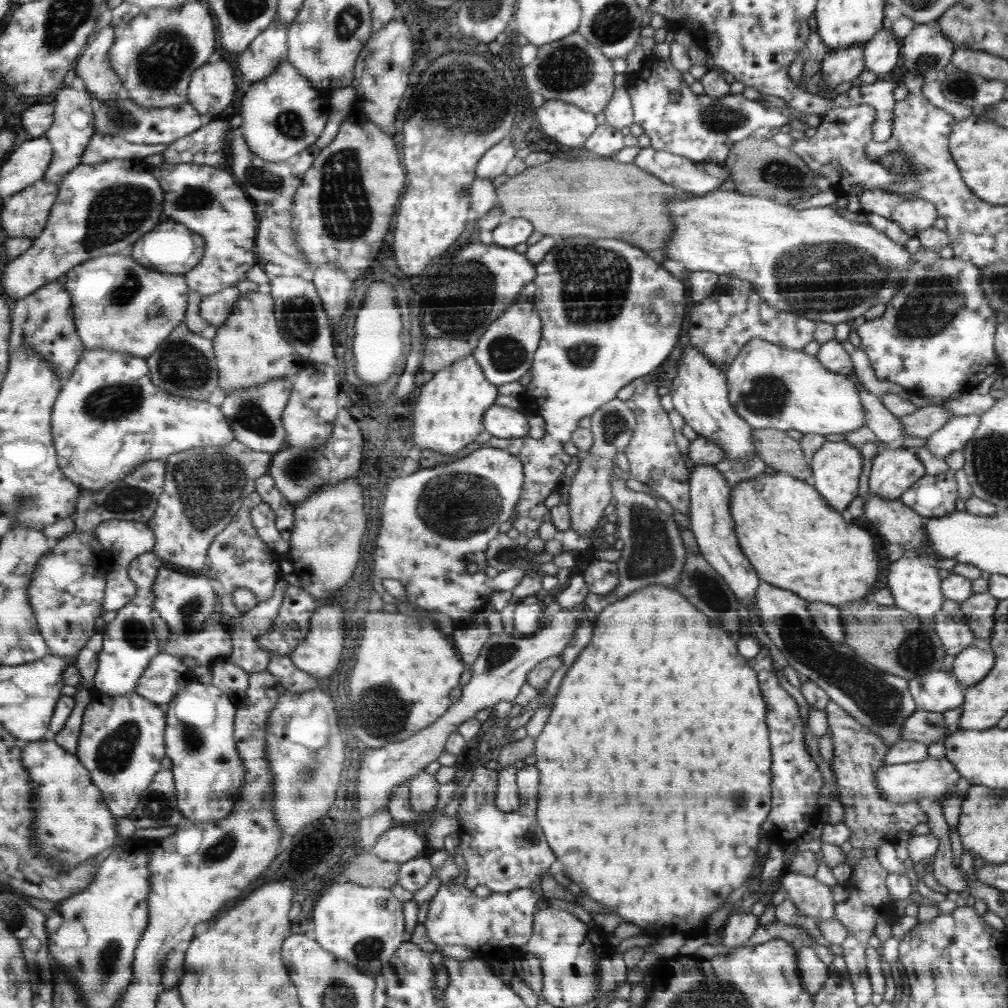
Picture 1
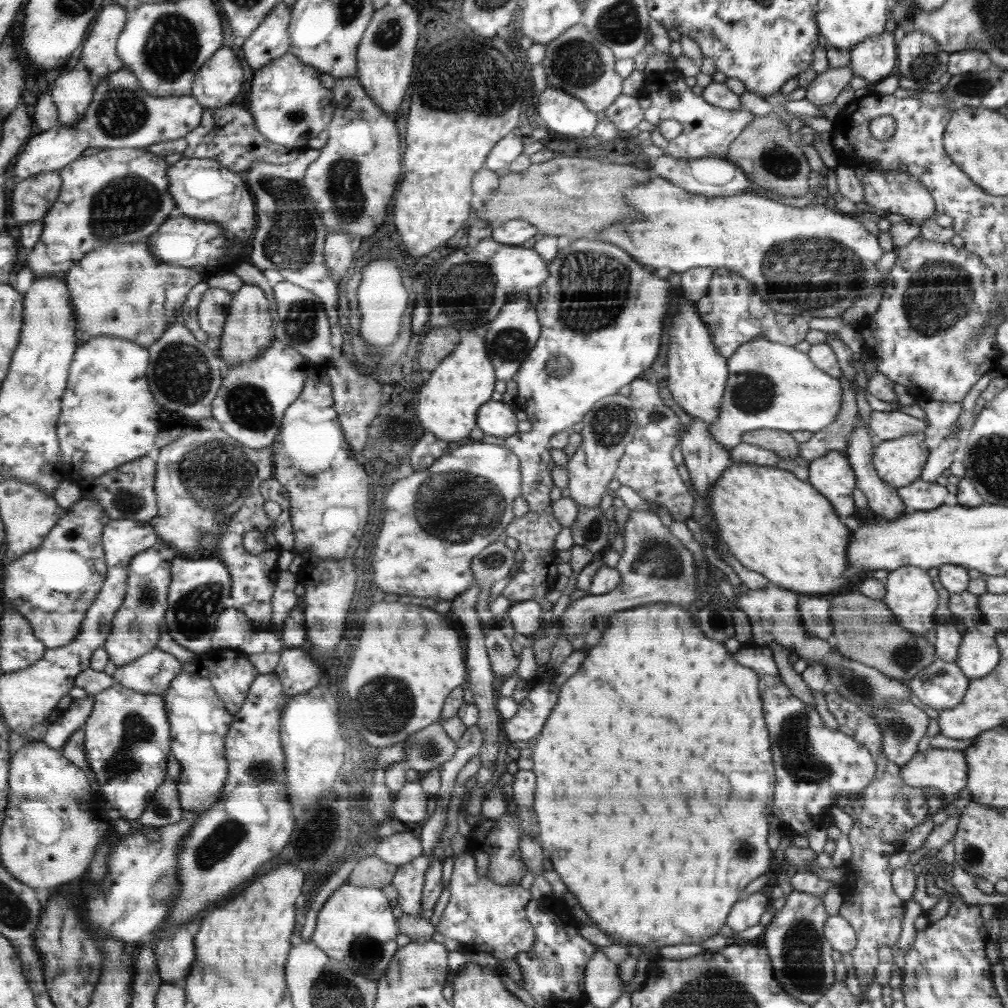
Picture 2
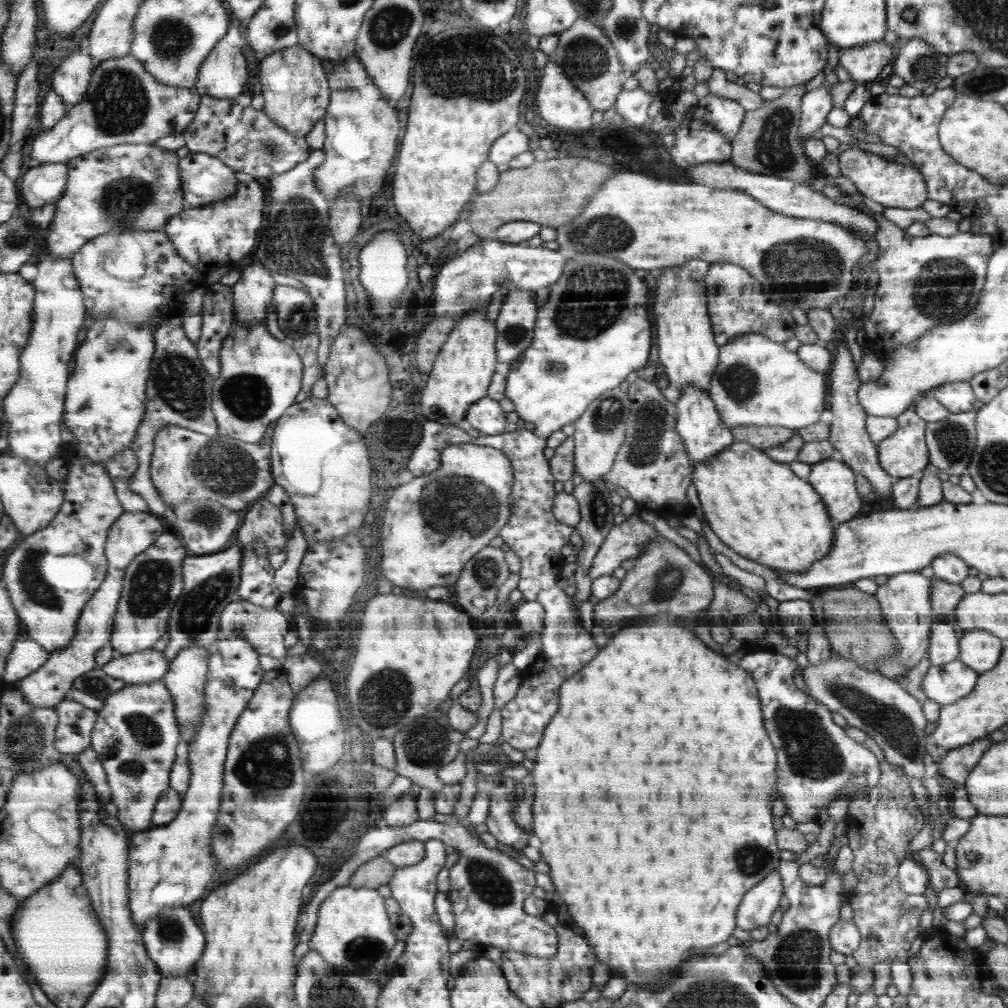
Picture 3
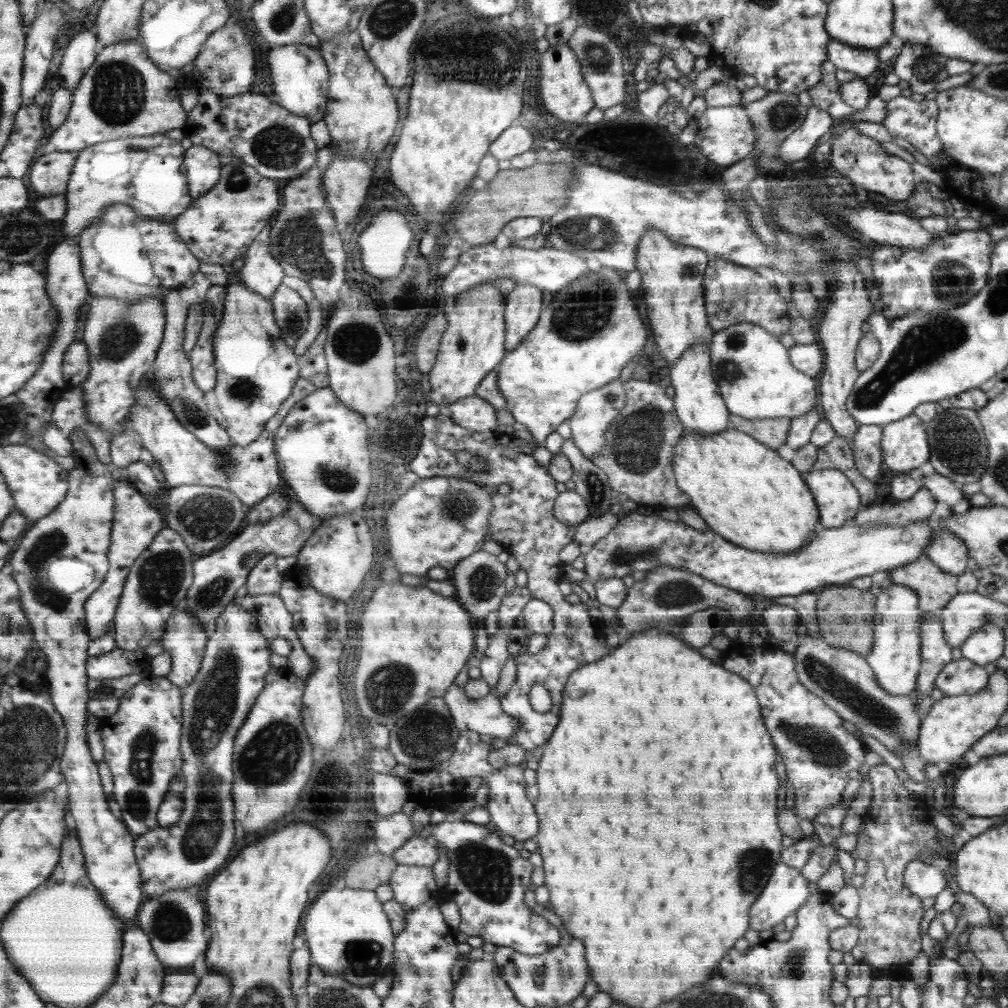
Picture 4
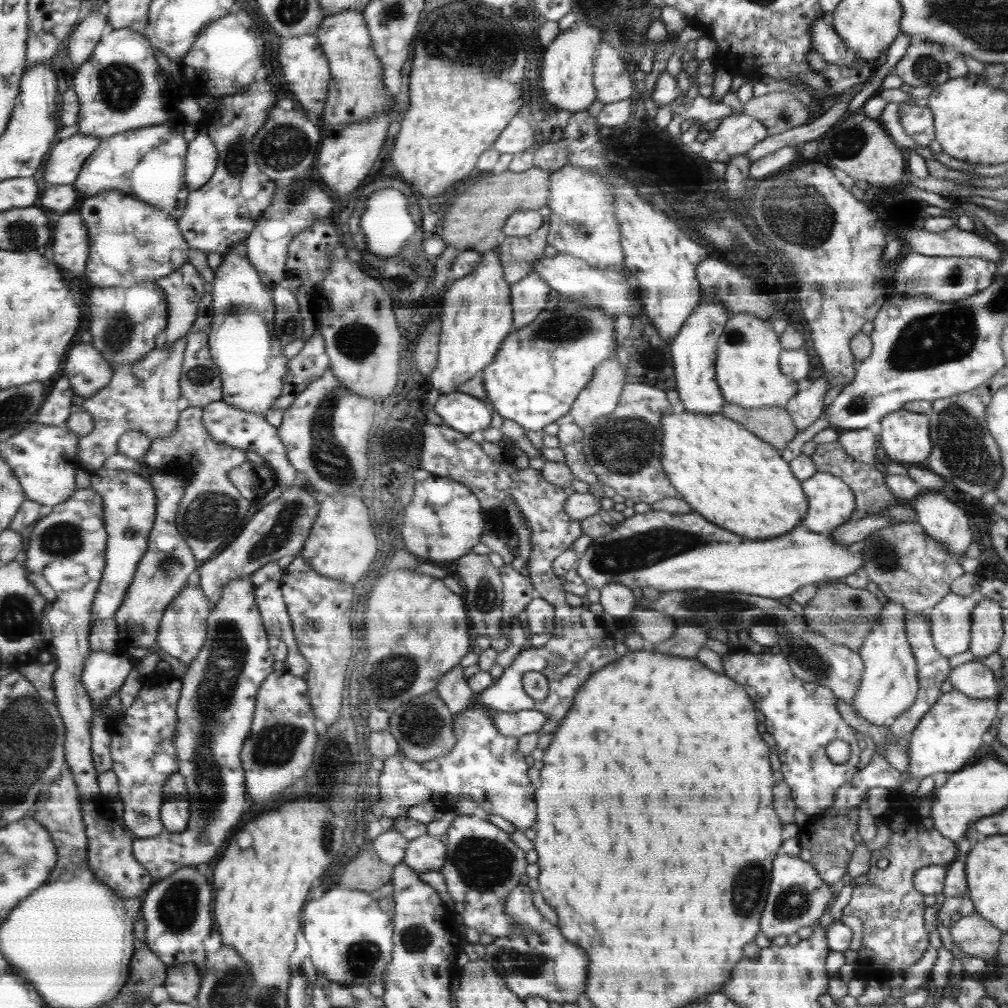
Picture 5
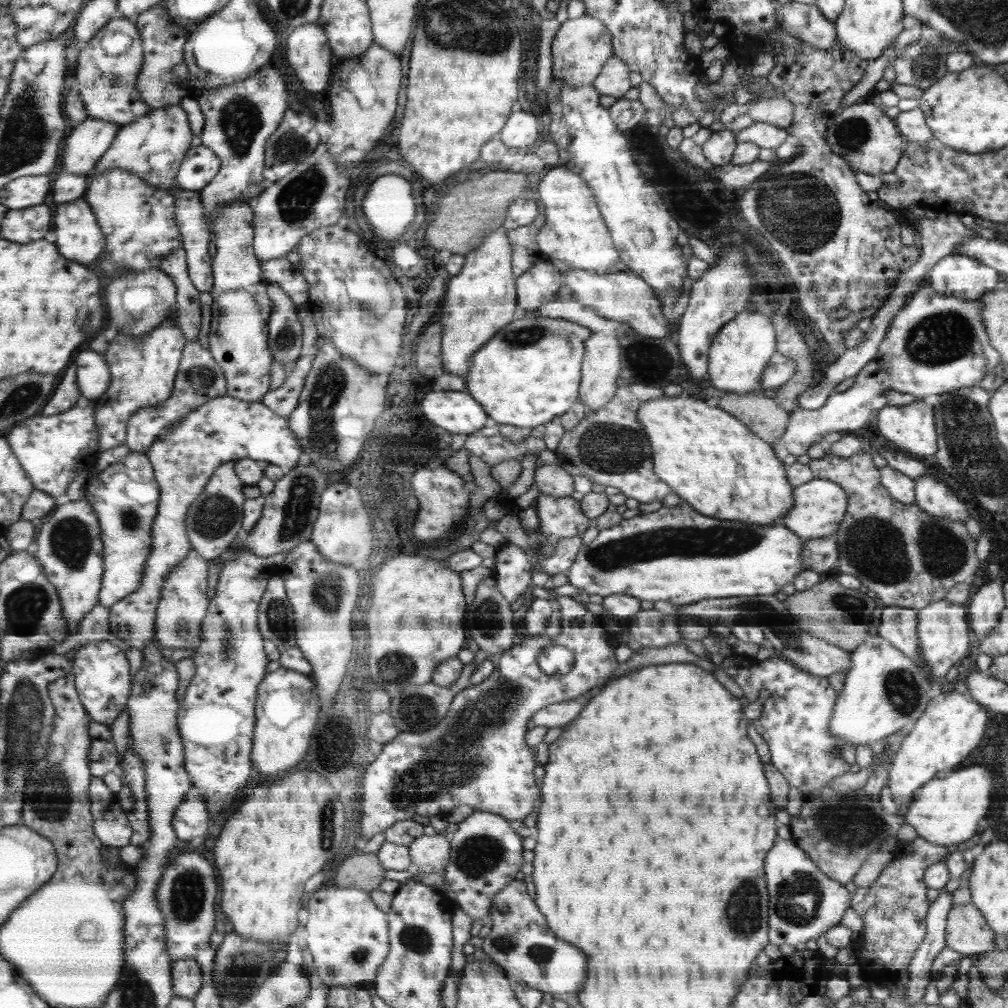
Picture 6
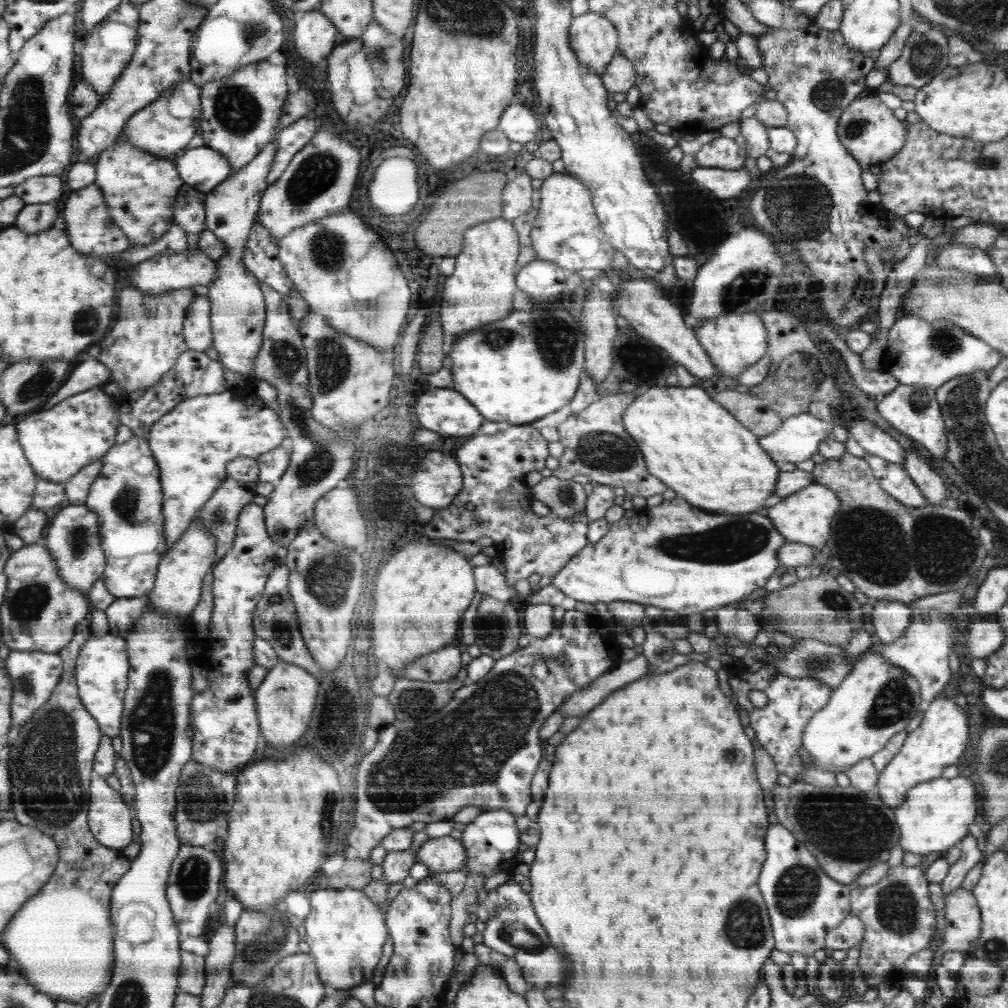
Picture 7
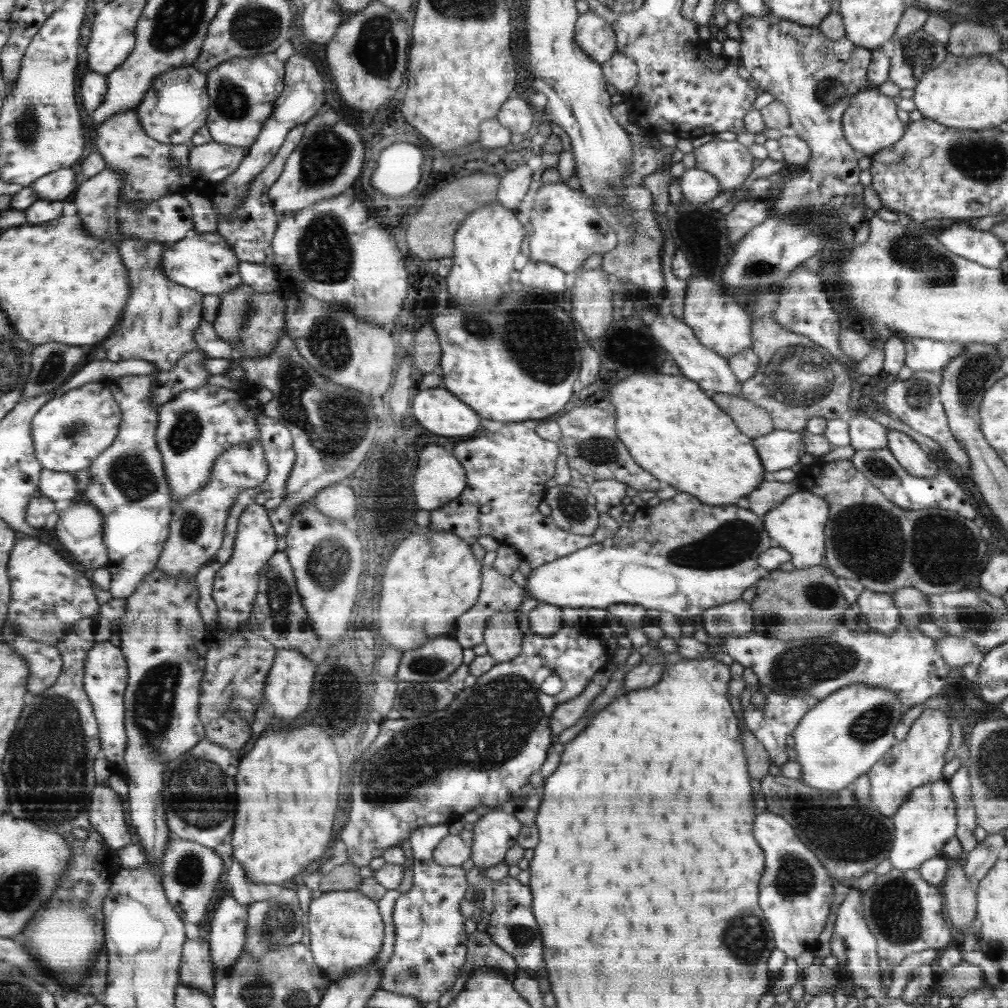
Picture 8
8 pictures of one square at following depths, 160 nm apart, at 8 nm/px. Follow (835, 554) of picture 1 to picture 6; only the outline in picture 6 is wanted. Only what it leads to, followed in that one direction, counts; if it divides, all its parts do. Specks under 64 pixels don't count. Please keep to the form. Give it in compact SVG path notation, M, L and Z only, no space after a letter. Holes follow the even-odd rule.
M681 394L676 397L663 395L662 398L655 398L653 401L645 402L638 410L637 418L646 431L650 444L653 449L653 470L657 473L657 477L664 482L674 486L672 490L682 500L686 501L694 510L701 512L703 515L710 515L712 518L722 520L738 520L742 522L751 522L752 524L769 524L780 523L780 520L793 508L796 499L793 497L794 486L789 482L788 466L780 461L774 455L773 445L762 439L759 435L754 434L740 419L734 415L730 415L728 411L722 410L720 407L711 408L705 402L705 396L692 396L689 394Z

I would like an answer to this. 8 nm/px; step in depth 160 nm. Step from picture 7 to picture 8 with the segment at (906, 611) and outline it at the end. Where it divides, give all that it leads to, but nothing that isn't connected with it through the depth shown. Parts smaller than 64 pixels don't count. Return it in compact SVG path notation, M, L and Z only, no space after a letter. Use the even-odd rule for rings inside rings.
M864 589L855 602L865 627L882 634L892 634L901 627L901 616L893 595Z

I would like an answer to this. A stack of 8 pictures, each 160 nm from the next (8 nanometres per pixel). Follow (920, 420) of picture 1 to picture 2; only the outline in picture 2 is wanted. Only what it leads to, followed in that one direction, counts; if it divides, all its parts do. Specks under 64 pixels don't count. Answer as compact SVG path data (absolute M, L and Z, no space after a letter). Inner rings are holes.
M872 412L870 428L873 440L880 444L906 434L916 434L927 429L927 422L904 414L904 412Z

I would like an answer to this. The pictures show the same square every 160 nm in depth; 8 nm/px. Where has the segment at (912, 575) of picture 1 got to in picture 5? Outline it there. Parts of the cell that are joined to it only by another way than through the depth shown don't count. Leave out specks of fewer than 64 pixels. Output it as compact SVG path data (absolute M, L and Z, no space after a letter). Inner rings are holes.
M888 601L880 616L878 626L865 637L859 654L865 663L861 686L853 700L853 708L858 716L876 726L889 725L902 713L908 712L917 698L916 655L905 633L905 606Z

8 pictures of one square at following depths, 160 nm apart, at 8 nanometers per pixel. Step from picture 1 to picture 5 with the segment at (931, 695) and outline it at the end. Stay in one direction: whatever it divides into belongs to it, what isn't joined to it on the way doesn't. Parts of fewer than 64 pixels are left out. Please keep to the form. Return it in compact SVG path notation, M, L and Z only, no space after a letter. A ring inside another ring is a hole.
M980 660L968 661L951 669L950 684L953 690L963 692L976 698L995 698L1000 700L1000 692L996 685L996 676Z

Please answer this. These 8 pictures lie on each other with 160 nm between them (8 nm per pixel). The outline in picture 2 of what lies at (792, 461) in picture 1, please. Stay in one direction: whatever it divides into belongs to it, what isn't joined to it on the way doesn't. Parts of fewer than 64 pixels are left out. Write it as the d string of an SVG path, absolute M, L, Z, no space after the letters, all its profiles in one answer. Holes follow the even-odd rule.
M774 429L751 430L744 434L744 442L775 452L782 459L799 456L799 442L791 433Z

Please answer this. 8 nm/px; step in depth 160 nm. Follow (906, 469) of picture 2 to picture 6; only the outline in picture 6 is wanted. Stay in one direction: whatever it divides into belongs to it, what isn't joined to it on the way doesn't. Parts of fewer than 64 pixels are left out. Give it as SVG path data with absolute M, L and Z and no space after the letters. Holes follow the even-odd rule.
M924 398L906 406L886 406L876 417L880 434L896 448L918 456L936 454L936 412L924 403Z

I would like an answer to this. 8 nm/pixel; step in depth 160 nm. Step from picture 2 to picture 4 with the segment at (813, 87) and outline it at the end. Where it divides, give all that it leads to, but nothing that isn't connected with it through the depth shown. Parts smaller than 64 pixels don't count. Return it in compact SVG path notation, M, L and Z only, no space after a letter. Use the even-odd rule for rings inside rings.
M816 105L807 107L807 115L802 124L781 142L777 155L791 166L793 162L810 156L814 151L816 142L830 130L836 121Z

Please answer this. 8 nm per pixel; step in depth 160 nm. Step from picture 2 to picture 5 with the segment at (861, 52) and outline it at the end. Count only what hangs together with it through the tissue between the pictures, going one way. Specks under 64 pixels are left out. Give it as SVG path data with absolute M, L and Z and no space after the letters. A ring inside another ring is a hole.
M817 18L813 22L813 50L819 52L827 63L852 66L857 63L857 54L846 46L843 38L828 25Z

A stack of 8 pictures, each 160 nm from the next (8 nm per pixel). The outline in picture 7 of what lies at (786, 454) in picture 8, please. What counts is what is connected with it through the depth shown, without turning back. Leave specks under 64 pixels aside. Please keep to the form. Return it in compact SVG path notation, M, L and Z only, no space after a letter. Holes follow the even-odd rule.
M798 414L784 420L784 424L772 434L761 437L761 446L777 464L798 463L814 456L837 421L814 418L812 414Z

